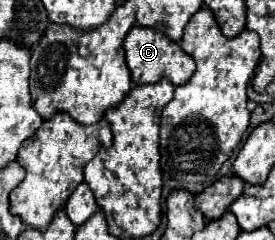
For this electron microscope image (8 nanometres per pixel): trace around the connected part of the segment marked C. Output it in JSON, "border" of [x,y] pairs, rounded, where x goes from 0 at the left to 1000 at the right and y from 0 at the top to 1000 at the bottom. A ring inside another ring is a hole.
{"border":[[[491,104],[455,154],[447,196],[462,229],[462,271],[476,288],[476,329],[491,354],[564,346],[585,321],[607,321],[629,354],[665,354],[673,329],[687,329],[709,296],[702,238],[687,238],[687,221],[673,221],[651,179],[629,179],[629,163],[615,163],[593,129],[549,129],[549,113],[527,121],[513,104]]]}

